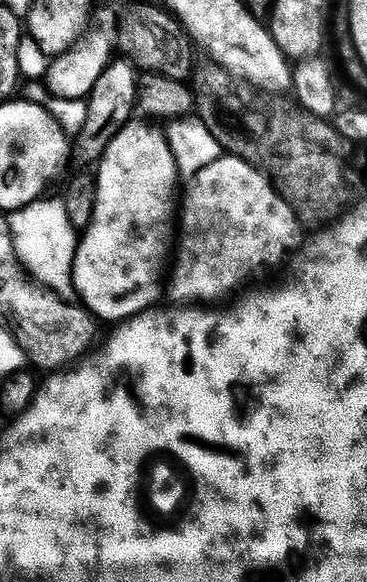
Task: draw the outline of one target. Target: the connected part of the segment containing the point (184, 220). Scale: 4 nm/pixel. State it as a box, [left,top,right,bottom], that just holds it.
[167,156,295,304]

